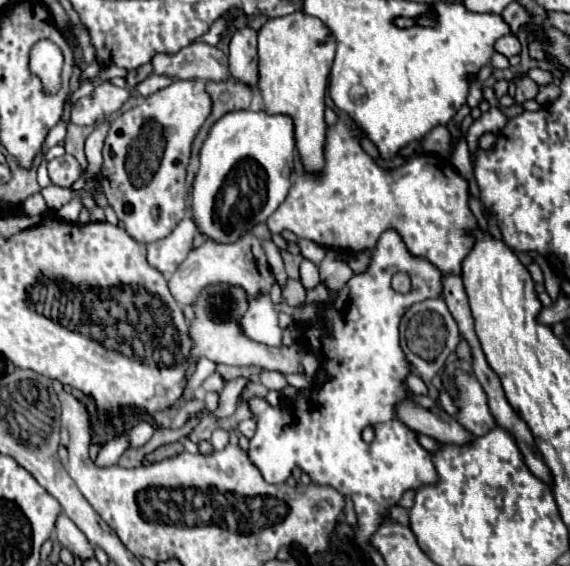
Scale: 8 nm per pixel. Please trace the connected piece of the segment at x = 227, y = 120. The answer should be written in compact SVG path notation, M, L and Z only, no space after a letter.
M235 111L221 117L209 131L207 141L203 143L199 155L199 169L193 179L193 189L187 197L191 219L197 225L197 233L207 235L215 243L237 243L241 237L251 233L259 223L265 223L267 217L285 201L291 187L291 173L295 165L295 139L293 125L289 117L283 115L265 115L263 111Z

